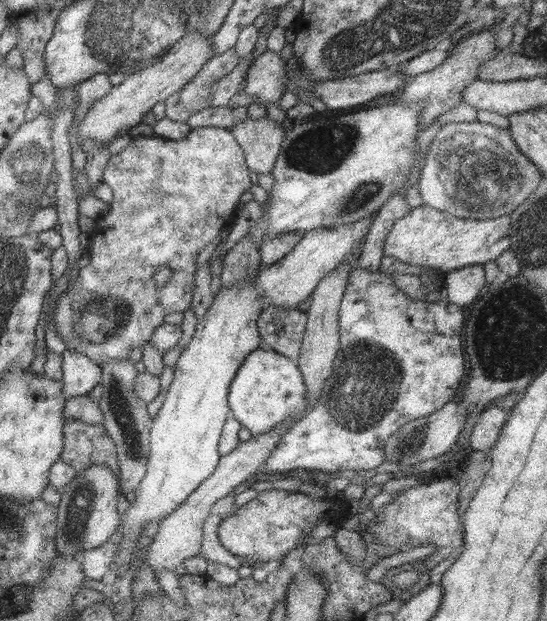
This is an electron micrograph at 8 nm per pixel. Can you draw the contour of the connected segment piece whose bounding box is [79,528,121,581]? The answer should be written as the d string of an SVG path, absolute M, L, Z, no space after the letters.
M117 528L107 542L100 544L97 548L85 550L79 556L81 560L81 572L85 578L91 580L101 580L105 572L109 572L111 559L117 553L117 541L121 539L121 528Z

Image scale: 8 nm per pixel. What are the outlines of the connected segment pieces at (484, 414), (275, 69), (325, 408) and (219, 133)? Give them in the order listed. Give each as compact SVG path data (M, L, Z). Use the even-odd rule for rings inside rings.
M498 406L485 408L479 413L477 423L469 435L469 447L473 450L487 451L495 444L497 434L505 422L505 412Z
M265 48L249 65L246 73L249 81L243 84L242 91L257 98L257 104L277 103L288 85L284 65L279 52Z
M355 267L347 278L338 310L338 350L331 373L321 385L313 409L281 433L260 471L274 473L303 468L332 475L337 470L377 468L384 461L383 446L388 436L405 422L438 411L461 388L467 374L461 350L463 320L462 307L447 299L415 301L398 290L385 273L364 272Z
M197 127L191 129L189 134L183 140L169 140L159 135L144 136L131 138L125 148L121 149L115 156L110 156L109 162L103 172L102 181L111 188L113 198L111 200L109 213L106 216L95 219L95 226L89 233L91 246L86 252L83 263L80 264L78 274L70 286L70 290L66 290L65 294L59 299L59 303L55 306L55 317L53 322L55 332L65 343L66 349L84 355L97 366L109 363L110 361L129 360L128 353L134 348L141 348L145 345L153 334L154 328L163 323L163 316L169 312L185 312L190 308L192 299L192 291L194 288L194 277L196 268L197 253L201 251L207 243L210 243L219 234L221 228L232 222L235 215L235 206L238 205L237 200L241 196L241 192L249 190L251 180L249 180L249 169L247 168L244 154L237 141L229 130L221 127ZM157 266L169 266L171 274L169 282L164 286L155 286L152 282L153 272Z

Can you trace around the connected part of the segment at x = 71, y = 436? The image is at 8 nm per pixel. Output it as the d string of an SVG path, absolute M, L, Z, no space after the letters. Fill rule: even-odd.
M66 420L63 425L63 448L59 459L74 468L76 474L91 464L105 464L119 479L116 450L103 424L85 424Z

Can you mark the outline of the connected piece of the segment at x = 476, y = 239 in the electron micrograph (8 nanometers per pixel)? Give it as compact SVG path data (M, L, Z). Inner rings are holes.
M421 205L410 208L408 214L399 218L389 230L389 234L383 242L383 257L393 257L399 262L411 266L423 266L431 269L439 269L439 272L447 273L465 266L481 265L485 262L495 261L510 246L509 232L511 220L509 215L497 216L489 220L461 219L451 214L435 210Z

